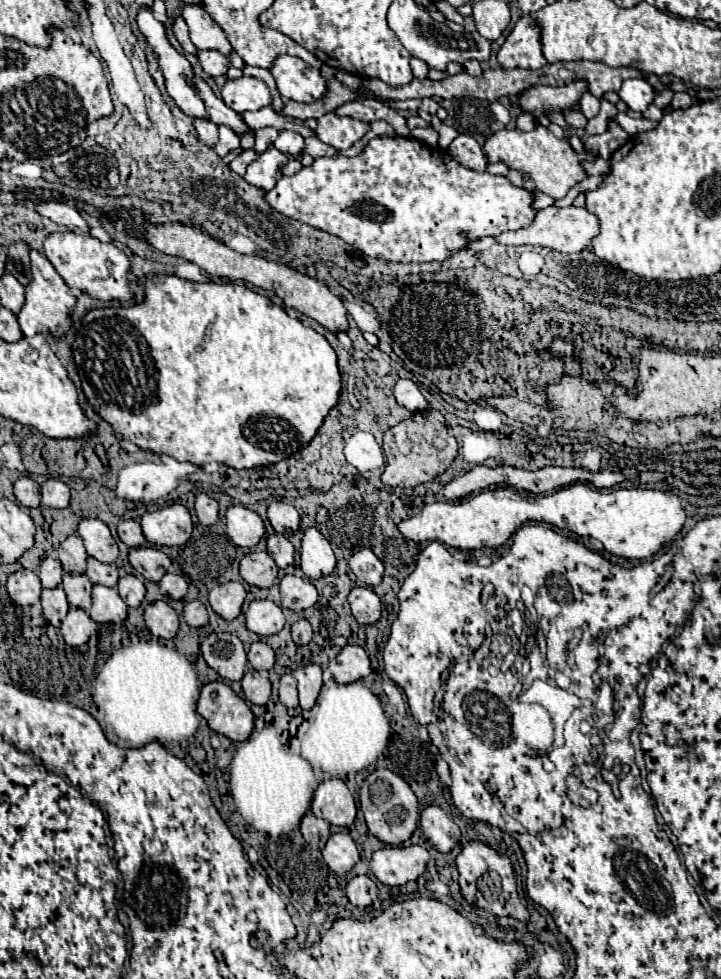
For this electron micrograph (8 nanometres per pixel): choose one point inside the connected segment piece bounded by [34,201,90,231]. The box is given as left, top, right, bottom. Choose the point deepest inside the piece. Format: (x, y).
(63, 215)

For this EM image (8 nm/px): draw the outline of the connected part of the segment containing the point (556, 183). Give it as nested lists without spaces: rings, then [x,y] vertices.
[[[536,125],[536,129],[530,133],[524,133],[520,129],[496,131],[486,139],[482,151],[484,151],[488,163],[502,161],[510,169],[522,171],[528,177],[528,181],[534,183],[534,189],[550,195],[552,199],[564,199],[566,193],[586,177],[586,173],[580,167],[580,159],[596,159],[596,155],[590,155],[586,151],[576,153],[566,139],[554,137],[542,125]]]

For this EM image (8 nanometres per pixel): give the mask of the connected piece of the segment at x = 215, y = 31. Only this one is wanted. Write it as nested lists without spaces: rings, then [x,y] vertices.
[[[200,5],[184,7],[182,17],[188,23],[190,39],[196,45],[196,49],[214,49],[214,51],[220,51],[222,55],[232,53],[232,45],[228,43],[224,31],[220,31],[220,27],[212,21],[212,17]]]

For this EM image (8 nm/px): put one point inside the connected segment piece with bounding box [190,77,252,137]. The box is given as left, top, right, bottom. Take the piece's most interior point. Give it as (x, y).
(221, 115)

